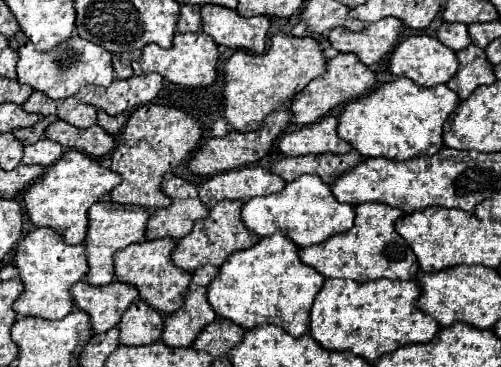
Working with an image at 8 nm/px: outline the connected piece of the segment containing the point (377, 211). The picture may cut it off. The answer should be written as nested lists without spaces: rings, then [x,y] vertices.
[[[360,204],[356,206],[356,220],[352,230],[336,234],[322,244],[302,248],[300,260],[322,272],[326,278],[352,278],[356,282],[378,278],[412,280],[420,270],[416,254],[394,230],[396,220],[402,216],[404,212],[398,208],[388,208],[388,204]]]

